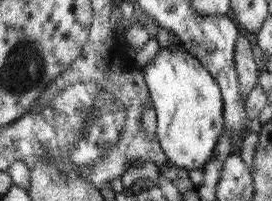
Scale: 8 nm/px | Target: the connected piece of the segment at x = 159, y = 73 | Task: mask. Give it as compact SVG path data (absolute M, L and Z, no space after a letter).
M182 44L161 47L155 59L143 67L143 75L150 91L150 99L156 111L156 137L167 159L181 169L203 169L211 159L217 139L224 130L225 100L214 75L193 57Z

